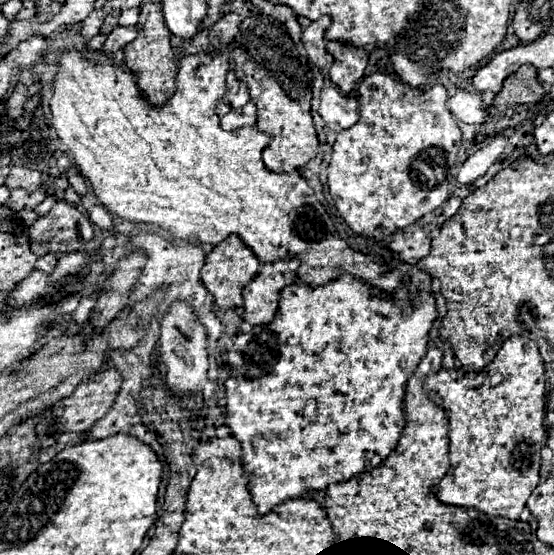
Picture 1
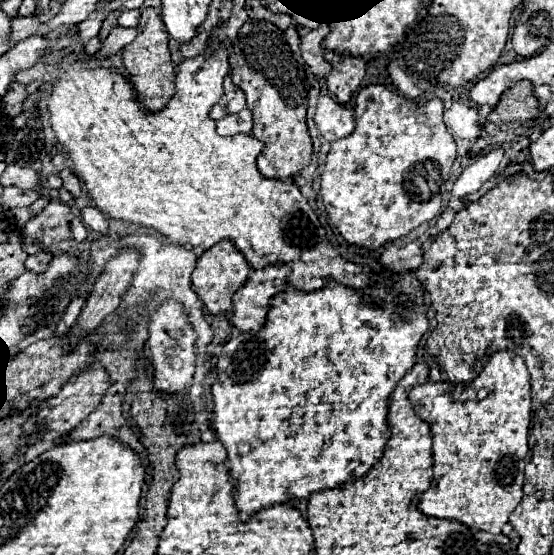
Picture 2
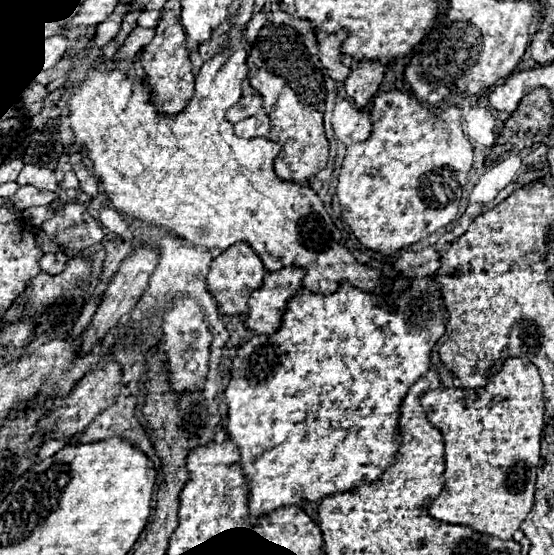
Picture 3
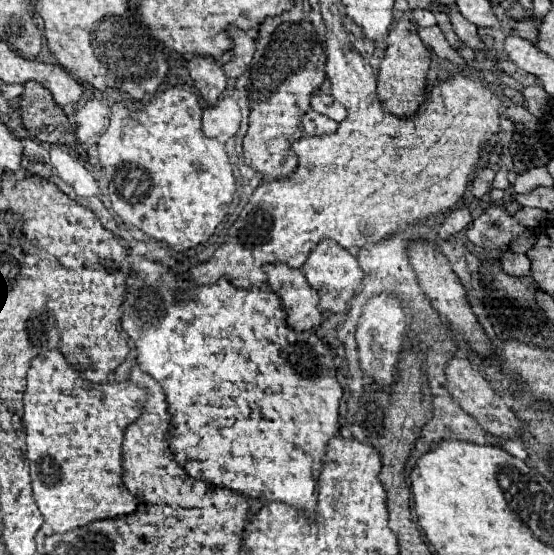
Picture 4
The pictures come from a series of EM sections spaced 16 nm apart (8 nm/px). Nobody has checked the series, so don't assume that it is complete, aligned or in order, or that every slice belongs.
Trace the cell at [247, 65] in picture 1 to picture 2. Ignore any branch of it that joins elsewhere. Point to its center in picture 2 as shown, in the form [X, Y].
[276, 88]

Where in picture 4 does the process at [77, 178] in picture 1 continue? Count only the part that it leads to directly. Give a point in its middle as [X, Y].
[481, 185]

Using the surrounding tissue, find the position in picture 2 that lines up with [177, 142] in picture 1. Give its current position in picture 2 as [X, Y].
[172, 145]

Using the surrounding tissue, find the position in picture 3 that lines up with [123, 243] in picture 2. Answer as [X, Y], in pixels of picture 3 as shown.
[139, 244]

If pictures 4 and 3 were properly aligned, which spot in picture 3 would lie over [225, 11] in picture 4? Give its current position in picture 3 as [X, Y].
[347, 15]

